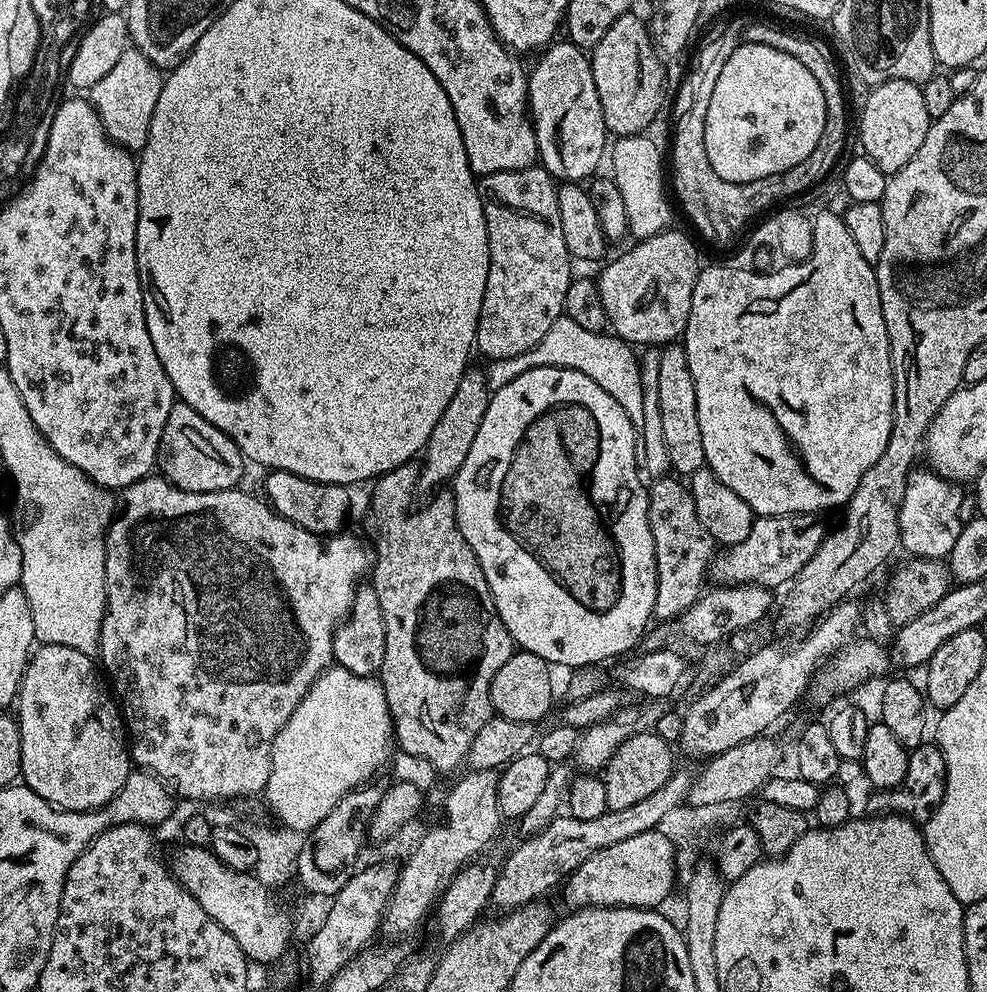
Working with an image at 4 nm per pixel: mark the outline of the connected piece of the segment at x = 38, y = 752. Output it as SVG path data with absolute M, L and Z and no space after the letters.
M43 644L28 659L20 683L23 783L55 808L67 812L105 808L134 771L123 715L95 667L93 657L74 647Z

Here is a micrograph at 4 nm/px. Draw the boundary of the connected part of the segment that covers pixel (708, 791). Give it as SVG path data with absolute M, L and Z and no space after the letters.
M761 734L753 740L742 742L722 754L711 757L700 773L695 773L687 803L692 806L712 805L714 802L747 801L761 791L767 780L777 775L780 764L780 748L771 740L771 735Z

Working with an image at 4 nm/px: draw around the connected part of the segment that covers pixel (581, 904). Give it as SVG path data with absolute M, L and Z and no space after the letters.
M653 830L646 834L634 834L634 838L626 838L614 846L606 846L606 850L598 850L598 854L590 854L578 870L574 870L566 877L562 891L564 900L569 909L577 908L651 908L661 907L660 903L672 892L672 887L677 887L676 878L676 847L669 838Z

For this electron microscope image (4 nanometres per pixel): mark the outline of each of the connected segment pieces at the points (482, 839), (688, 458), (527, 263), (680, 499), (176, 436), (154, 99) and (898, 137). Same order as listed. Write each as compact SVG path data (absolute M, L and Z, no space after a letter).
M471 769L453 786L444 800L444 821L436 824L416 844L416 849L408 856L408 861L396 873L396 885L390 894L390 902L380 920L380 932L388 936L404 936L412 931L429 912L436 906L453 876L465 864L475 861L476 856L496 836L502 825L502 817L498 810L498 782L500 772L497 769Z
M683 343L663 345L659 353L658 400L654 405L662 410L662 431L666 438L666 454L670 454L671 471L688 478L705 467L702 430L698 430L698 394L694 394L694 377L690 374L690 362L686 362Z
M542 166L523 168L522 170L506 170L505 172L495 172L489 176L481 176L478 180L480 197L482 198L482 210L486 214L486 230L488 231L488 241L490 242L490 274L486 274L486 294L482 298L482 310L480 311L480 321L476 327L476 343L474 345L477 353L488 356L489 361L501 360L502 358L518 358L518 354L526 354L554 326L558 317L564 315L564 303L566 302L566 290L570 282L574 279L572 272L573 257L568 254L566 238L562 234L562 214L558 210L558 184L553 176Z
M665 474L659 478L653 479L651 483L652 484L650 484L648 488L648 521L650 522L650 530L654 538L654 550L656 551L656 611L654 616L657 621L659 619L675 621L686 609L690 606L694 606L694 602L705 591L706 583L704 584L704 579L707 581L710 576L710 565L714 555L714 541L712 535L706 530L706 526L702 526L702 518L698 518L698 514L696 513L694 498L692 497L689 485L685 483L683 479L677 478L672 474Z
M183 402L173 404L170 418L166 418L156 462L159 475L174 486L191 492L221 492L237 487L246 467L244 455L234 441L218 430L218 426L206 422L198 410Z
M129 46L116 65L90 90L92 109L98 114L106 134L121 148L136 154L146 146L150 134L150 118L154 118L154 106L158 106L158 94L162 94L164 76L161 69L146 58L135 46Z
M887 80L875 85L864 100L864 109L860 112L860 144L864 147L861 149L885 174L902 170L926 138L930 121L920 89L921 85L905 80Z

